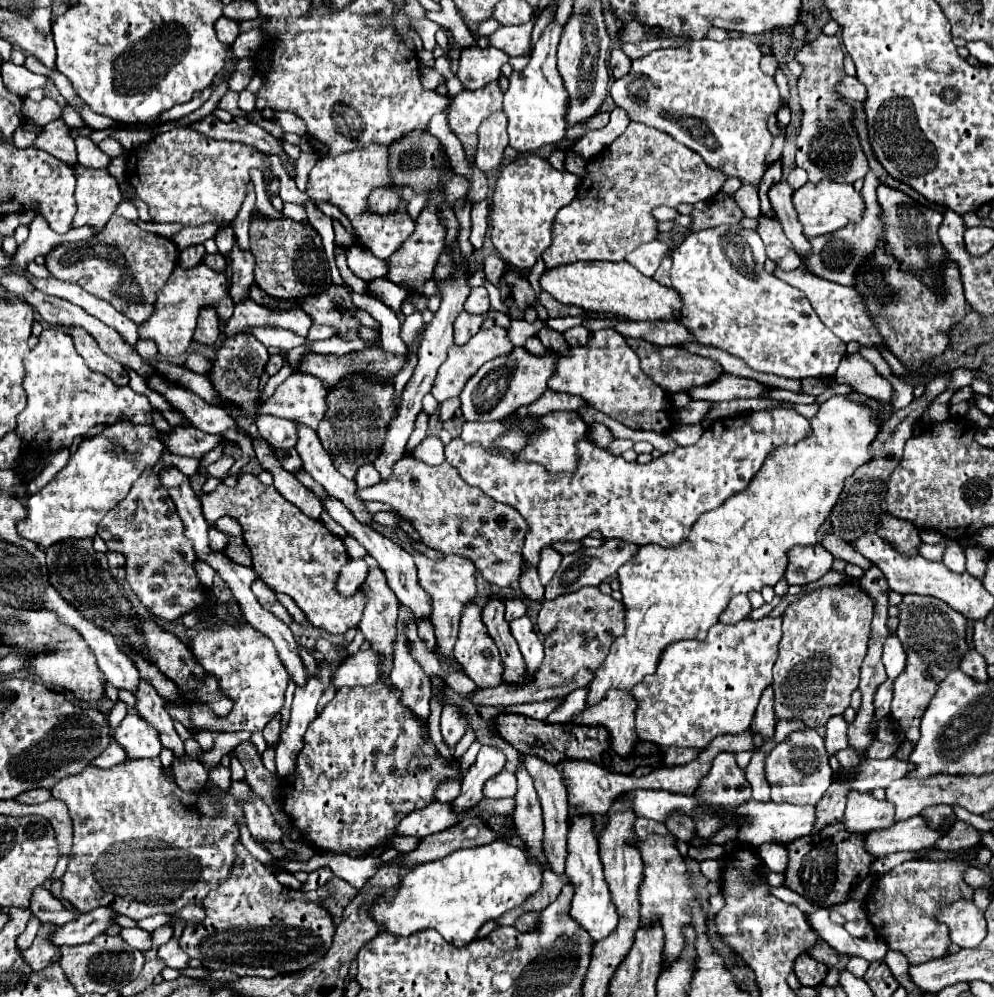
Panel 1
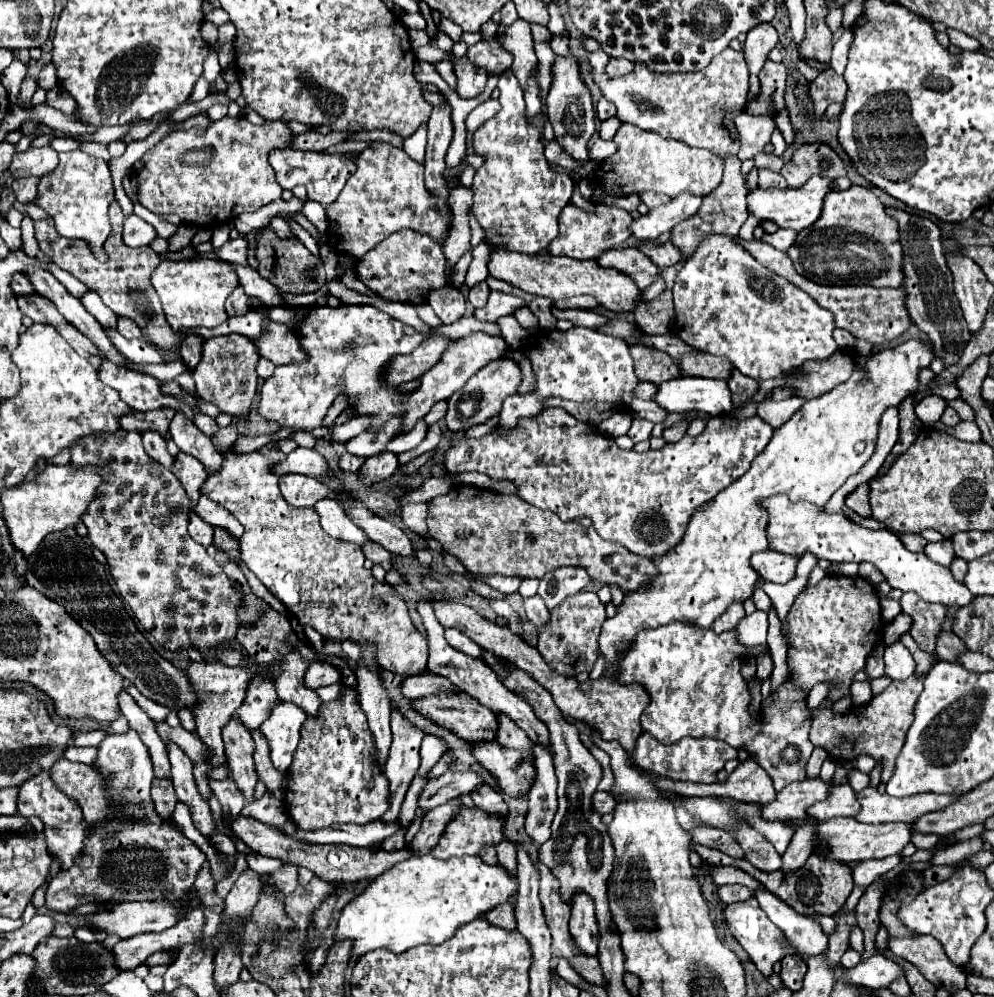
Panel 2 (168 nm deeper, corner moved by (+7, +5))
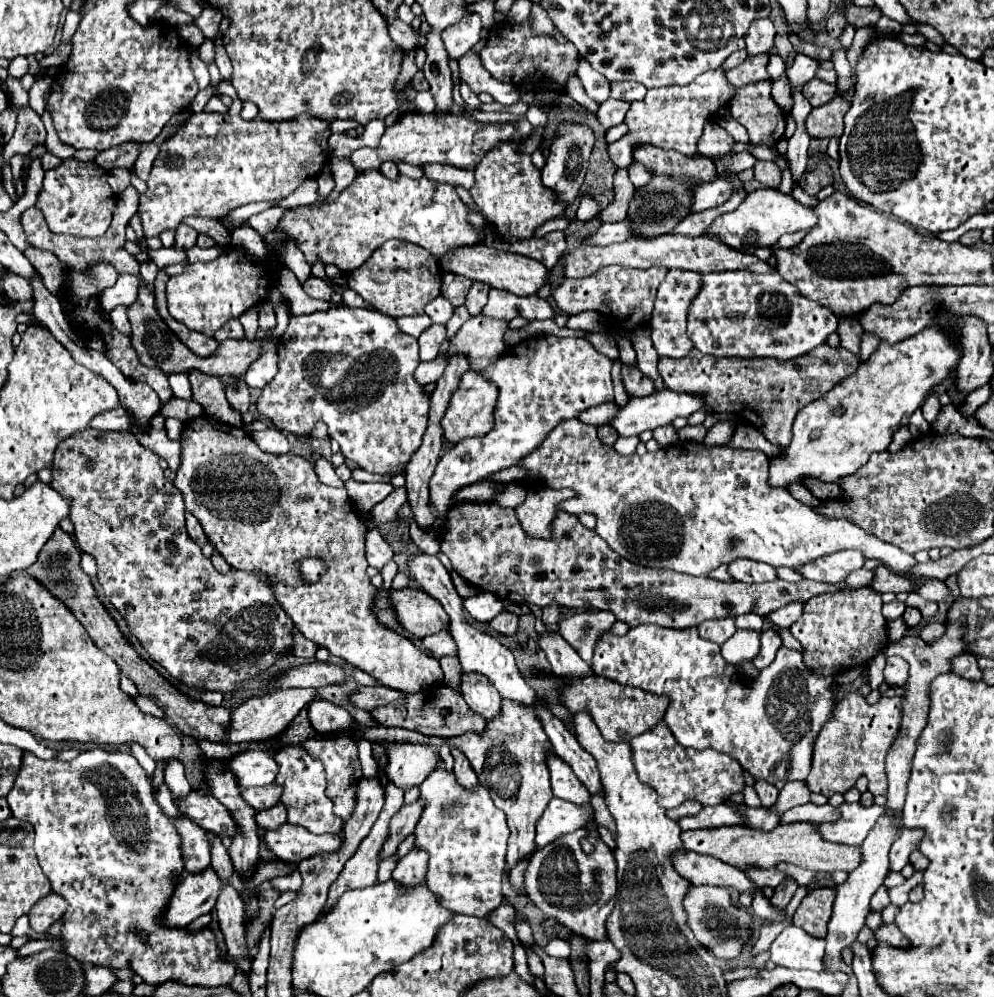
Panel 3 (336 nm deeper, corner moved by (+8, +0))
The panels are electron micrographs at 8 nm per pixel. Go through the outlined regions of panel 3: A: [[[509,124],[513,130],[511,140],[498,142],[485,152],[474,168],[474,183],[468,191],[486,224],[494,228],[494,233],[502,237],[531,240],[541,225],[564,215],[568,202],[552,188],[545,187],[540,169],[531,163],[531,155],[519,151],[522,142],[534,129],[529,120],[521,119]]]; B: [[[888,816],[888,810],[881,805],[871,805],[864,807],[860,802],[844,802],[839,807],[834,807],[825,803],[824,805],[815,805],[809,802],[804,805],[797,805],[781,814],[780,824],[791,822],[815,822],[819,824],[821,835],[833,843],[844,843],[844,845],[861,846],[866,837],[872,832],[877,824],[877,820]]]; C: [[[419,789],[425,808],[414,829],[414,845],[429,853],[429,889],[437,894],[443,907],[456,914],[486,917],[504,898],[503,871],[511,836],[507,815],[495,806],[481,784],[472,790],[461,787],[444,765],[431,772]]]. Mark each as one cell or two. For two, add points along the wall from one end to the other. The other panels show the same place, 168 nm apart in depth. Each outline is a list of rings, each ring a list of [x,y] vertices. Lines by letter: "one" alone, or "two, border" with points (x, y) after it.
A: one
B: two, border (838, 807), (840, 816), (836, 820), (819, 824)
C: one

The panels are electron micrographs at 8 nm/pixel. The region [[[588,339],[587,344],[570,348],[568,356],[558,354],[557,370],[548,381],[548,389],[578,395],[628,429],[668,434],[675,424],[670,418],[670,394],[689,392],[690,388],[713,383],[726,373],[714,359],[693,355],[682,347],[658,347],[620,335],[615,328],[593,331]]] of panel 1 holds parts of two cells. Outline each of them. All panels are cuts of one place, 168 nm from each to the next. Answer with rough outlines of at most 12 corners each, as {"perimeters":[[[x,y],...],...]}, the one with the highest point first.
{"perimeters":[[[615,328],[558,354],[548,389],[668,434],[670,394]],[[624,336],[643,372],[667,394],[713,383],[718,361]]]}

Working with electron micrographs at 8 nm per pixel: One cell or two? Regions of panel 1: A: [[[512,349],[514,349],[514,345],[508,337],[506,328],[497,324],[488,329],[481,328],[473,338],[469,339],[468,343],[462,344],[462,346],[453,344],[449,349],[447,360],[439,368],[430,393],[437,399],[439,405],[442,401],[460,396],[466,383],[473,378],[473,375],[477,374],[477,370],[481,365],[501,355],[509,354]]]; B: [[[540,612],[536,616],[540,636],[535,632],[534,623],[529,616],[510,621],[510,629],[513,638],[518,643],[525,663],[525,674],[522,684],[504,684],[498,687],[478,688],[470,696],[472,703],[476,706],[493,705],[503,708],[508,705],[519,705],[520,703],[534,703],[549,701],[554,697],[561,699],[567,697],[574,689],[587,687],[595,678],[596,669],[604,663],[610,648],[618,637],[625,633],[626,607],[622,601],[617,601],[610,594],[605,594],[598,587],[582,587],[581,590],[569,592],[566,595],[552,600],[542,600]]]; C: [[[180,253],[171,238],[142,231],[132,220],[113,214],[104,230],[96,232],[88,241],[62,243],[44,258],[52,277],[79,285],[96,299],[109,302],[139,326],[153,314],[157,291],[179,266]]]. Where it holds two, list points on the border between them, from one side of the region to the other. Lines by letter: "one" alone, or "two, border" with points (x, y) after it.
A: one
B: two, border (541, 635), (543, 657), (534, 677), (528, 683), (523, 683)
C: one

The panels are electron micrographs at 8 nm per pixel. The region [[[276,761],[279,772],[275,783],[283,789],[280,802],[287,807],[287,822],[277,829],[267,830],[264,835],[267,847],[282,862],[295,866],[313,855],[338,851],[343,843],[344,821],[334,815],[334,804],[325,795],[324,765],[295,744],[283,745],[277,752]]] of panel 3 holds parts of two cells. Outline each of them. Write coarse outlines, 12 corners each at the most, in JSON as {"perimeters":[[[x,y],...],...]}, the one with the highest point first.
{"perimeters":[[[295,744],[277,752],[287,822],[342,832],[324,765]],[[285,822],[264,835],[273,854],[298,866],[338,851],[343,834],[315,834]]]}

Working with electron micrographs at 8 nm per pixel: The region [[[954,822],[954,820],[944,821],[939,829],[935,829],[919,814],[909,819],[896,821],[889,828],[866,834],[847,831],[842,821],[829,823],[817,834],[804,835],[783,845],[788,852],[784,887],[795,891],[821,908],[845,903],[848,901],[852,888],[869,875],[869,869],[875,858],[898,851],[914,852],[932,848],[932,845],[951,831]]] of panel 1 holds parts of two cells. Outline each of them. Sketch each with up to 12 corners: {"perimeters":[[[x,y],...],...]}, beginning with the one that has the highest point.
{"perimeters":[[[922,815],[865,834],[874,858],[932,848],[954,820],[931,827]],[[842,821],[783,846],[784,887],[847,902],[875,861]]]}

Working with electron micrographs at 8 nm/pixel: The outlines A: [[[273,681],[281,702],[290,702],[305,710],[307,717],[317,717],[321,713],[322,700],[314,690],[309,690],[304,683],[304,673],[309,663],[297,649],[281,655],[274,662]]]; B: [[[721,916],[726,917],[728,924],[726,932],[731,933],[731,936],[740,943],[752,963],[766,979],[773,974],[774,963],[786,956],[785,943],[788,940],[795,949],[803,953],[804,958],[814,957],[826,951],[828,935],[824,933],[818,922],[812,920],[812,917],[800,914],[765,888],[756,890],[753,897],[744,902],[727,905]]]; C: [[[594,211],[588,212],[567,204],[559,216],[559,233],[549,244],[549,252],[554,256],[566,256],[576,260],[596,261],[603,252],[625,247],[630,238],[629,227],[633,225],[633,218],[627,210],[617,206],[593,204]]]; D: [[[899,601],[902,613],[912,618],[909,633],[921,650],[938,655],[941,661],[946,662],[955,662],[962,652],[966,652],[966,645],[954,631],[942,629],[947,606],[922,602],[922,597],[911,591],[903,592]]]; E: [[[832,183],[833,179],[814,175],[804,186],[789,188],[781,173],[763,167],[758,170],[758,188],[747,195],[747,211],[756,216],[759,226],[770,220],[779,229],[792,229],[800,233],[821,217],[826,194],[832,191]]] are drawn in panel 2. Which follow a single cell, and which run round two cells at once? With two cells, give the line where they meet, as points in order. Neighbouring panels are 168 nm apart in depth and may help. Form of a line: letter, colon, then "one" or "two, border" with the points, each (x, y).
A: one
B: two, border (753, 896), (766, 916), (787, 940)
C: one
D: two, border (941, 628), (936, 636), (935, 654)
E: two, border (758, 185), (761, 187), (788, 188)

